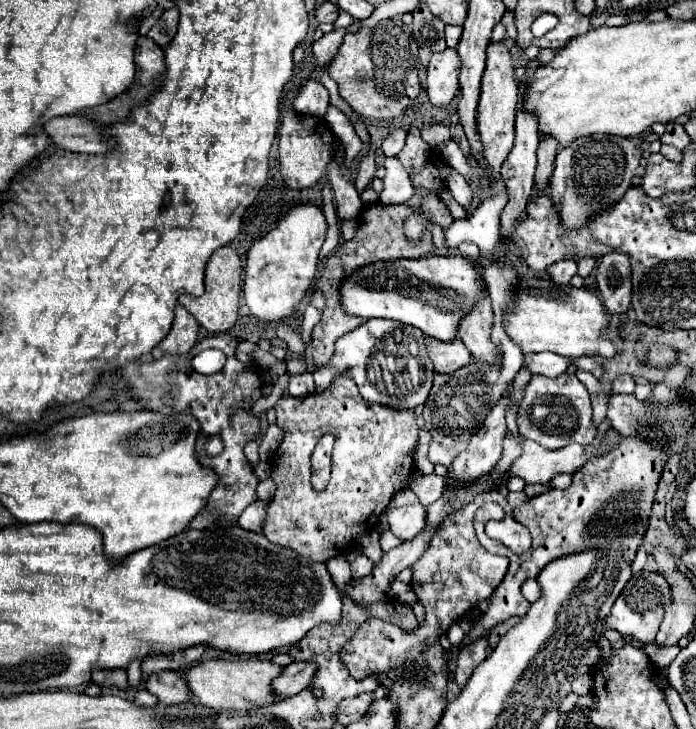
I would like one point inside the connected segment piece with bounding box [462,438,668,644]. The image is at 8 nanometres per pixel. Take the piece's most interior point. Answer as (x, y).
(607, 505)

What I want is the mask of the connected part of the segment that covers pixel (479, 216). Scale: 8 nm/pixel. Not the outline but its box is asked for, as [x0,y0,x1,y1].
[444,194,508,262]

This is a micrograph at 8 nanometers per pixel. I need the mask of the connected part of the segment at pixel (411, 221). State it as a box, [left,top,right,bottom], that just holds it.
[404,214,426,242]

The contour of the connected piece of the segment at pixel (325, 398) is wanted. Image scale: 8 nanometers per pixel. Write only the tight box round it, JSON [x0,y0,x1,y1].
[264,378,418,562]

